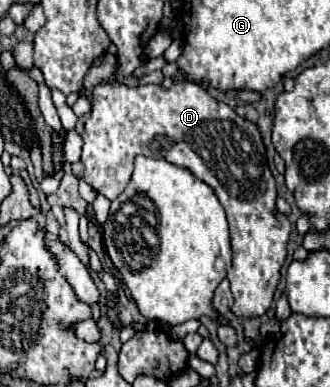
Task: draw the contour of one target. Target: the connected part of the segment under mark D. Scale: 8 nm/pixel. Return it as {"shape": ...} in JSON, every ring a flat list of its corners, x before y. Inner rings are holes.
{"shape":[[109,78,99,82,93,90,85,90,81,86,79,94,91,100,91,114,81,134,83,136,81,162,85,166,83,180,105,198,115,200,125,190,131,178,133,158,137,154,151,158,165,158,171,164,191,170,193,176,197,176,215,190,229,220,233,268,227,272,227,280,231,282,231,292,235,298,231,312,239,318,263,316,271,308,281,276,279,270,287,258,287,242,293,226,287,220,287,216,279,214,275,208,277,188,275,188,275,178,265,160,265,146,259,128,253,122,237,116,233,108,229,108,225,102,215,100,203,86,191,80,177,80,171,84,171,88,163,88,155,84,127,88,115,78]]}

